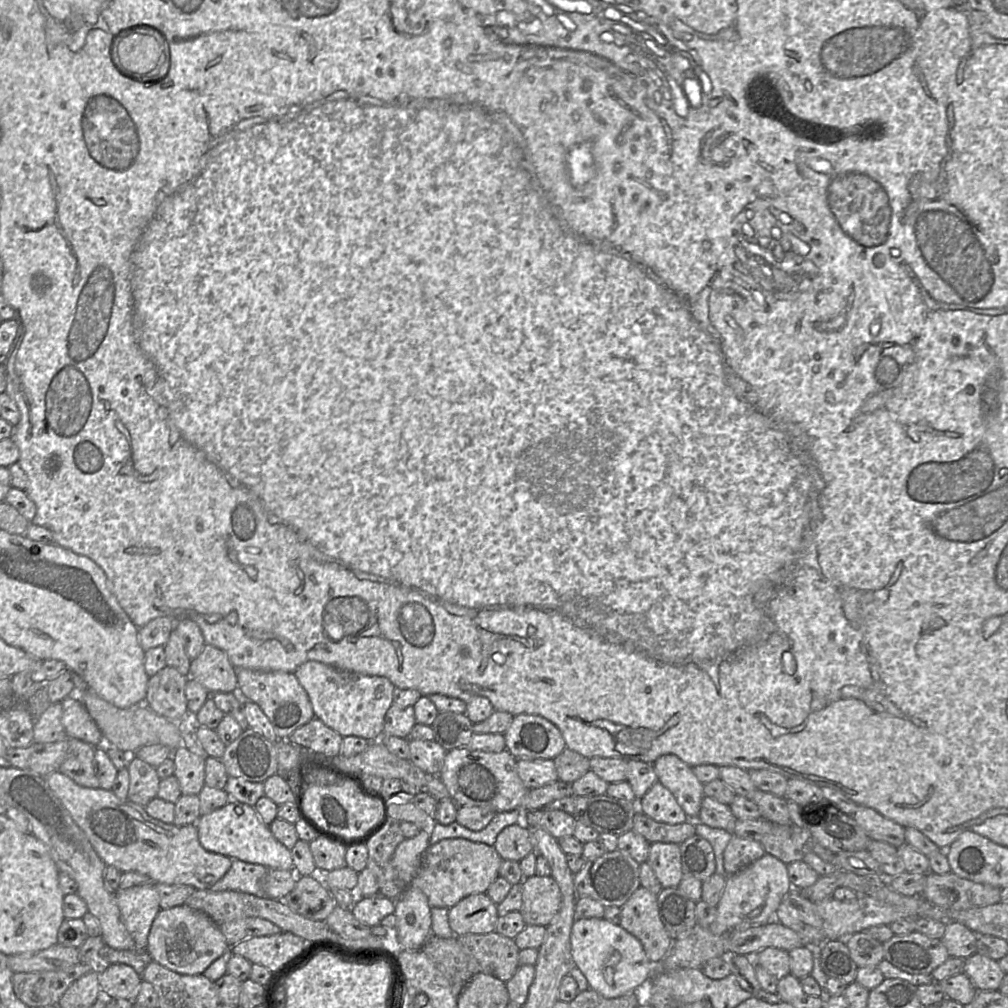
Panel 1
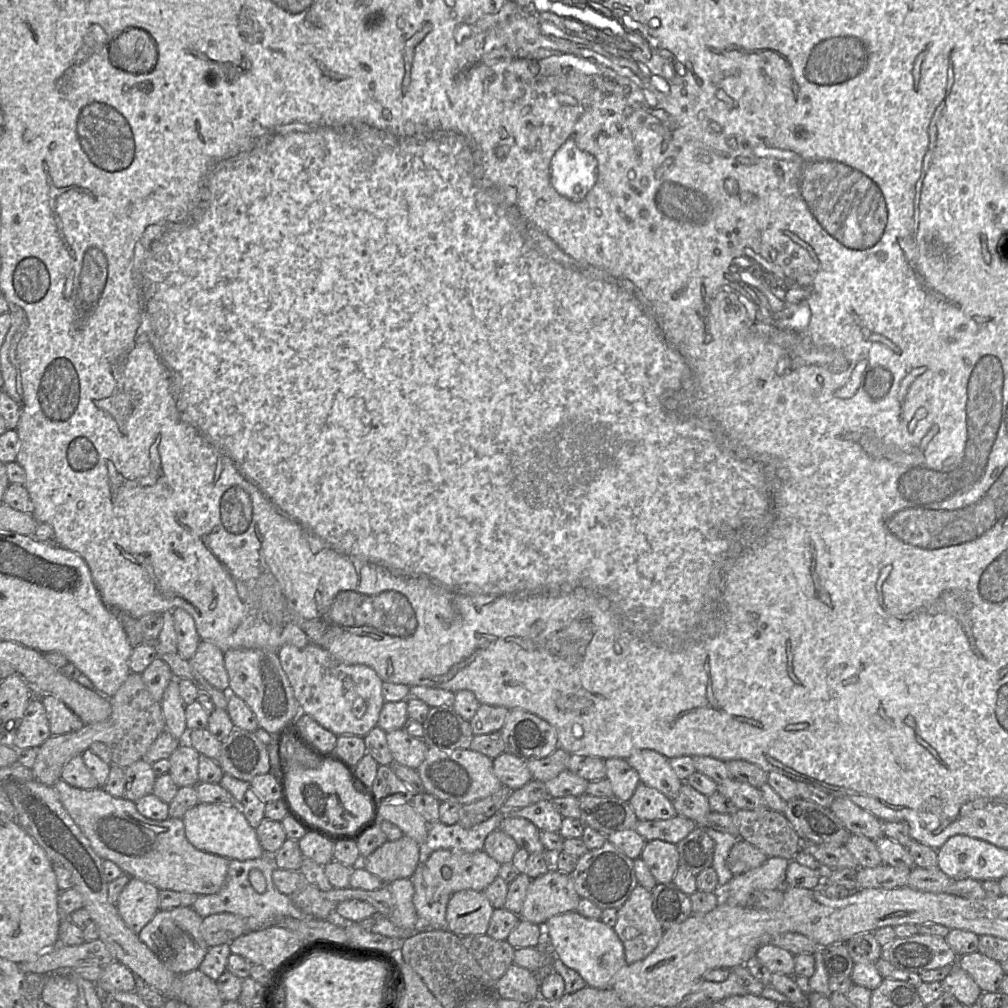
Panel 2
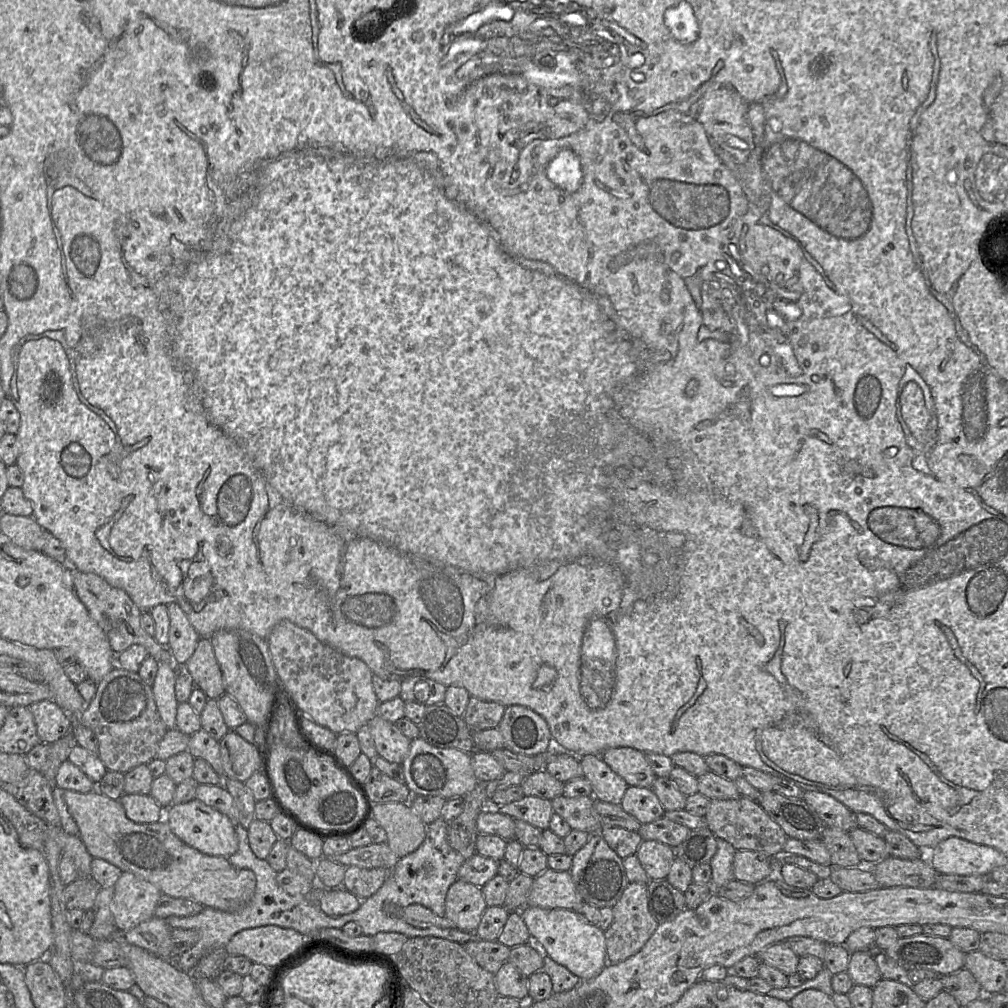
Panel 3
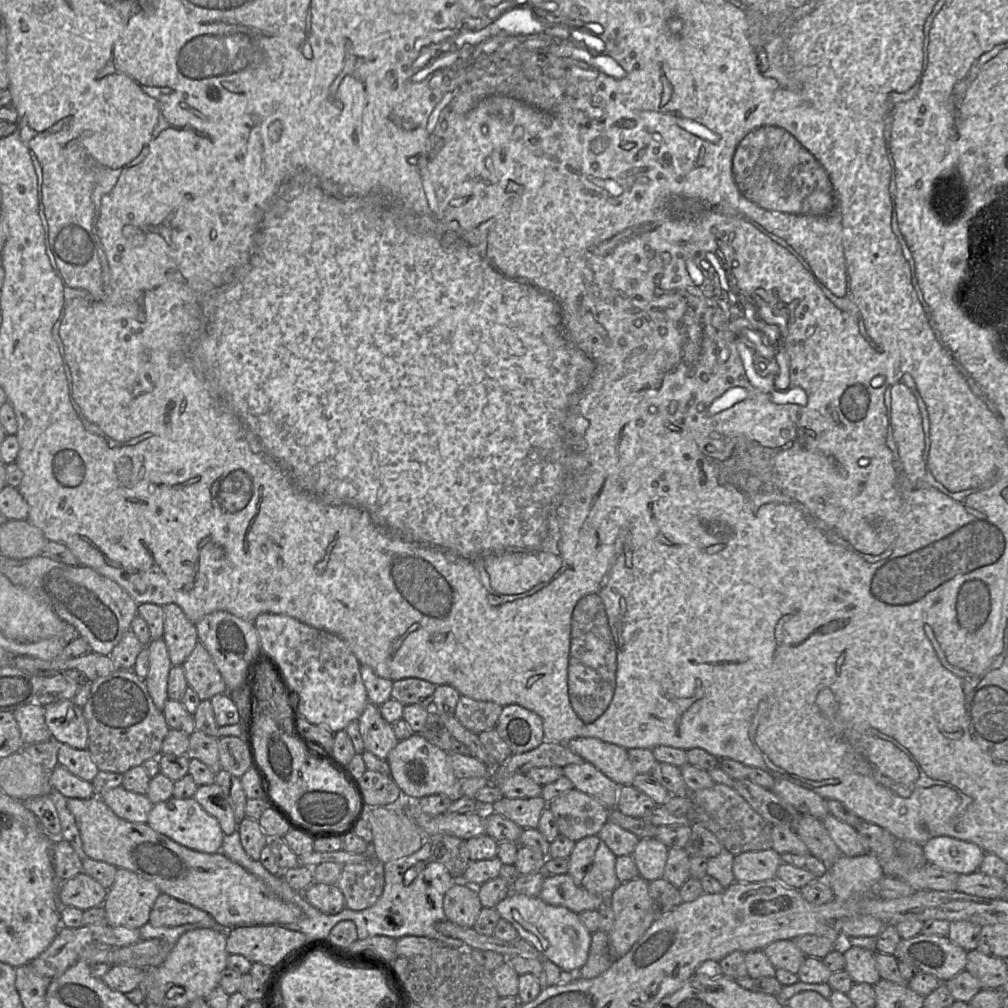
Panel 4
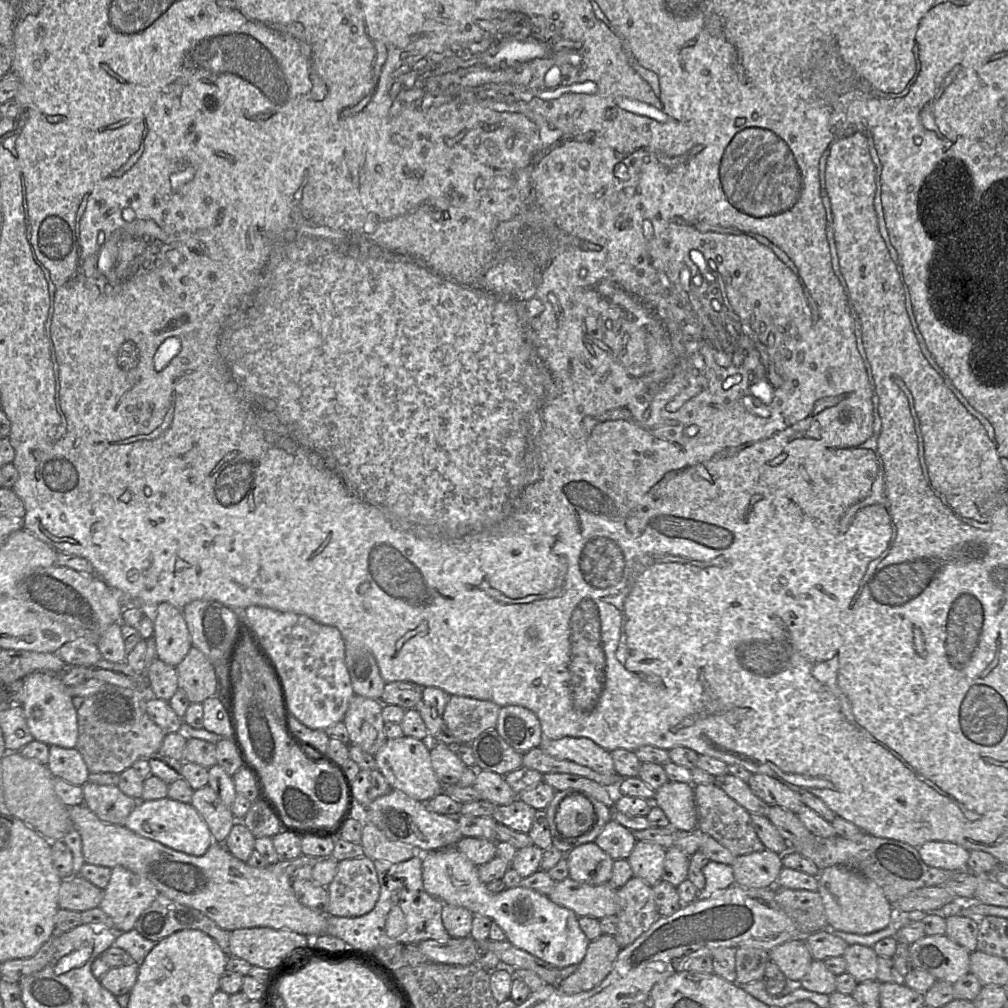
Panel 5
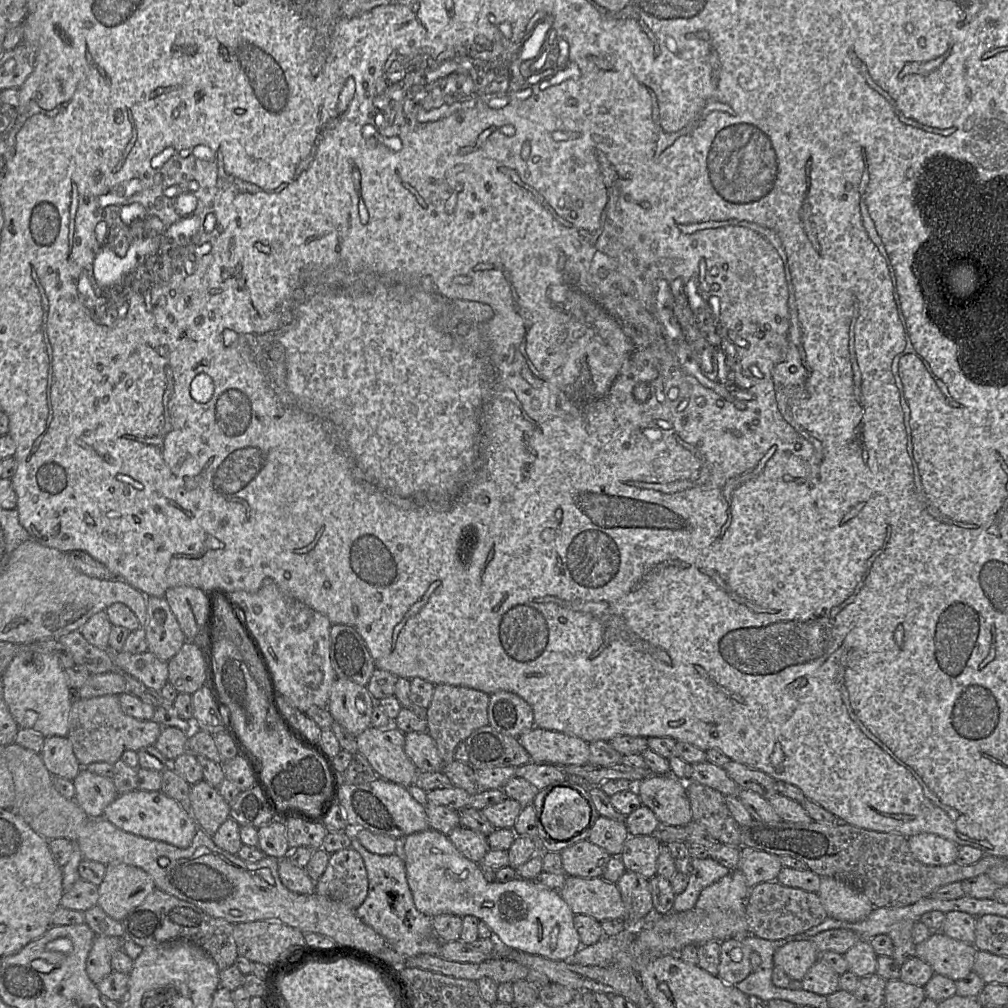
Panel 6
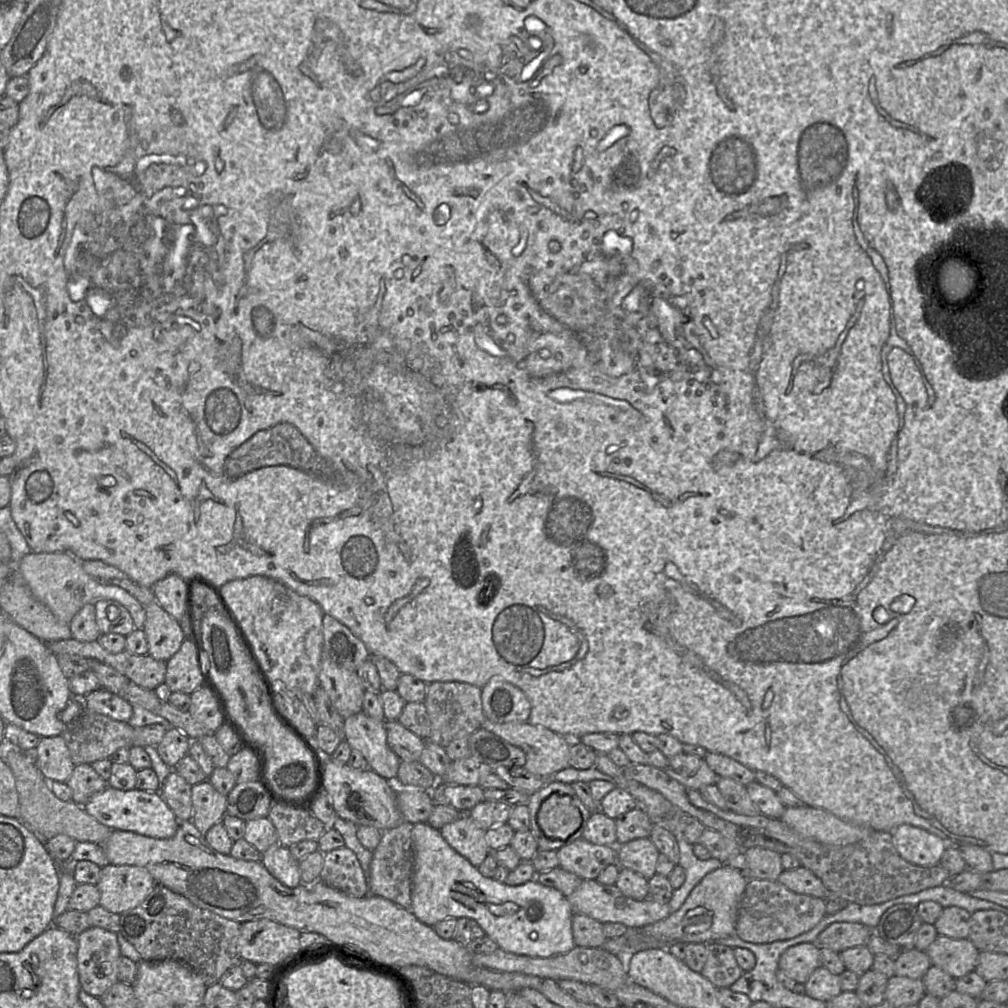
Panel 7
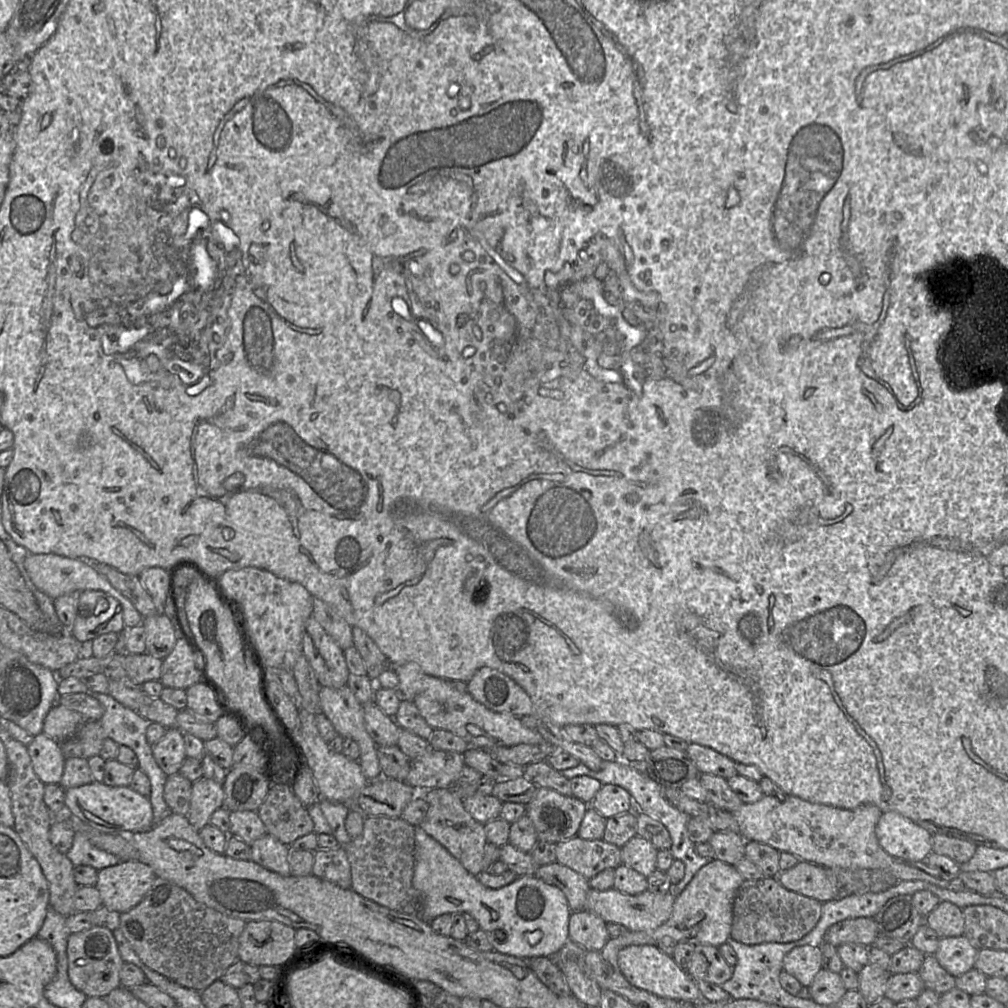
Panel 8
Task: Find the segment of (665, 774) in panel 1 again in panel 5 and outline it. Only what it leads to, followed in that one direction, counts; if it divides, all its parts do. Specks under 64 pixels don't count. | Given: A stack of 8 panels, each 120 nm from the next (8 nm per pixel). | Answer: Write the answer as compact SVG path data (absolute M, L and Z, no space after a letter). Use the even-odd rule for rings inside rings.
M589 738L543 739L539 747L554 758L570 760L599 773L611 774L614 772L610 752Z

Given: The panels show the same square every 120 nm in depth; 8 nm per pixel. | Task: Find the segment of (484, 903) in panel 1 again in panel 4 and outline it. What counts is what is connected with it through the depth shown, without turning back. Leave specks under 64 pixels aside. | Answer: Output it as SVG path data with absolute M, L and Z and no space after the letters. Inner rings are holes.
M457 881L447 891L443 909L448 921L465 928L473 928L482 910L477 888Z

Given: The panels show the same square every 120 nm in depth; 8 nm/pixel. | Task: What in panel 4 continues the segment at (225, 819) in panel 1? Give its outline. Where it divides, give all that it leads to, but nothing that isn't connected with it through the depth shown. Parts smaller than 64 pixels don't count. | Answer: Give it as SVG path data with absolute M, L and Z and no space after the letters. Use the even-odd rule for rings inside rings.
M194 798L170 799L154 804L147 820L154 831L189 849L213 854L221 851L224 833L219 822L207 813Z

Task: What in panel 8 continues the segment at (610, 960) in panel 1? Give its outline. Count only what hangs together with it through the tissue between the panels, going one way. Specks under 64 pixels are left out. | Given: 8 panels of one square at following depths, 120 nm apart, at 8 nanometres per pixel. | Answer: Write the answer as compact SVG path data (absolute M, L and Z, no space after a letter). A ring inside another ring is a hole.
M419 826L415 827L415 865L412 878L420 905L420 917L427 922L443 914L468 913L488 935L493 950L522 959L552 957L569 941L569 918L572 913L564 893L536 876L518 876L512 883L491 889L481 884L438 841Z

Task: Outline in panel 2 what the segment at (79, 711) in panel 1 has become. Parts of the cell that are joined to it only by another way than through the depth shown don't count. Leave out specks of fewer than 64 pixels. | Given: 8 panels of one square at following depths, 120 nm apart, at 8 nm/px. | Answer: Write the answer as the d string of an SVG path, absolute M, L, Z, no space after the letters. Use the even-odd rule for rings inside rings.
M42 695L40 700L45 707L52 736L78 731L85 725L83 721L57 697L53 695Z

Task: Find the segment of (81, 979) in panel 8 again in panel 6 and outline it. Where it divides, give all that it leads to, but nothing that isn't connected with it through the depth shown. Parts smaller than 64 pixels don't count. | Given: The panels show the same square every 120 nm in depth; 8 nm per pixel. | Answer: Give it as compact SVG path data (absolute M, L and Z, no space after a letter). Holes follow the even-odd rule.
M96 935L86 960L86 972L95 984L98 984L112 970L113 954L122 948L122 938Z

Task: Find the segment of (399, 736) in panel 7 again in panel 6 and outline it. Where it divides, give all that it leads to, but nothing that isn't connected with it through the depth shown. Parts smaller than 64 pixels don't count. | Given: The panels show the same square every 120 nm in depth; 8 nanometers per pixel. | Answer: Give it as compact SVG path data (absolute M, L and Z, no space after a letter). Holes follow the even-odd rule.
M427 731L406 733L404 749L418 771L442 771L444 761L438 752L435 741Z

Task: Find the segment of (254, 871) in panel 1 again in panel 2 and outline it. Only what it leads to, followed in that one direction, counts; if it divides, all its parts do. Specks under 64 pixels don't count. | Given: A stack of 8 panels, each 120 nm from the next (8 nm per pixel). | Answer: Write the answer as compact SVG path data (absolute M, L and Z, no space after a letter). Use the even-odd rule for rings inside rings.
M263 855L257 859L239 861L239 860L229 860L229 868L226 876L225 883L221 890L215 894L210 895L198 895L197 900L191 906L195 912L197 912L202 918L206 918L213 914L219 913L231 913L238 915L245 919L246 923L248 924L248 932L249 931L256 931L260 929L264 929L266 927L272 925L278 925L280 920L285 918L302 918L302 917L309 917L303 916L301 912L296 908L296 906L292 903L289 896L281 893L275 887L272 873L275 870L275 864L273 862L273 857L271 855ZM252 869L257 869L261 871L265 878L266 882L266 890L263 893L256 892L249 882L249 872Z

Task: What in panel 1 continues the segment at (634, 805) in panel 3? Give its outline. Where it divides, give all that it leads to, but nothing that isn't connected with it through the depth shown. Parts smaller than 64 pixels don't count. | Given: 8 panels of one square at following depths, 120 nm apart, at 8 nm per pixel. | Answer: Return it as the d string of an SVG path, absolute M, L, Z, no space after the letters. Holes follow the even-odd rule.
M659 781L637 802L638 810L656 821L677 824L691 820L672 792Z

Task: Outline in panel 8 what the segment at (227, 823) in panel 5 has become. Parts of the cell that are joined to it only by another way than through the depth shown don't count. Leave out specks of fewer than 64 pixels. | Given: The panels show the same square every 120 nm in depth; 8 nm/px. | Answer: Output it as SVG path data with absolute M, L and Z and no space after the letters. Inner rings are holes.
M203 776L193 782L187 819L199 831L209 824L213 812L223 805L223 785Z

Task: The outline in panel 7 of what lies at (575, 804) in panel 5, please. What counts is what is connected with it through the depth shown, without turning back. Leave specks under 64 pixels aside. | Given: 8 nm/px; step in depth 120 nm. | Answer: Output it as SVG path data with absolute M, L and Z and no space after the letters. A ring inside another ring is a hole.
M552 794L540 805L537 822L549 839L565 840L577 831L582 816L567 795Z

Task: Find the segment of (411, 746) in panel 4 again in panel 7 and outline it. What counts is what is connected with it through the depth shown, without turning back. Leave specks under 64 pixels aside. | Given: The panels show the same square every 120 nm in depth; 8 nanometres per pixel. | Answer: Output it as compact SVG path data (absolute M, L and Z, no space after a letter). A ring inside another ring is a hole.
M363 711L344 719L345 741L358 750L369 768L394 783L401 759L387 743L385 722L377 721Z

